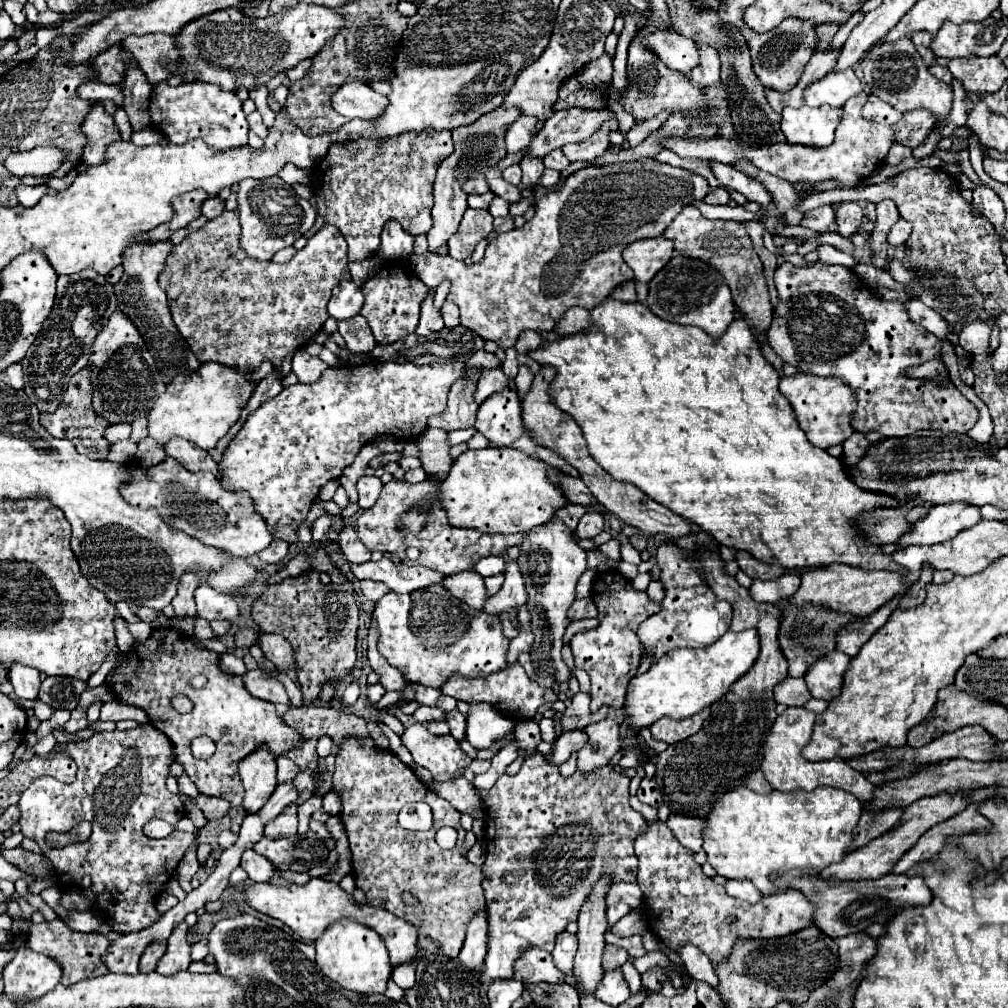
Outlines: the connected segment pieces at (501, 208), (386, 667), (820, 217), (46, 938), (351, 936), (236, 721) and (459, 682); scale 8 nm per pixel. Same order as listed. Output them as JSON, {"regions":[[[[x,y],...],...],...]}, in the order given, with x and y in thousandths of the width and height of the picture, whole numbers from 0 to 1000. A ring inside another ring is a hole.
{"regions":[[[[491,196],[485,202],[485,210],[487,210],[487,214],[503,214],[505,212],[505,200],[501,200],[499,196]]],[[[370,617],[368,623],[366,623],[366,633],[364,633],[364,637],[366,637],[364,653],[366,653],[366,659],[368,659],[370,667],[374,667],[374,671],[376,671],[376,679],[378,679],[384,687],[388,687],[388,685],[400,685],[400,683],[404,681],[400,669],[398,669],[392,661],[388,661],[388,659],[376,649],[376,645],[374,645],[372,617]]],[[[814,204],[814,206],[801,210],[799,218],[795,220],[795,224],[805,226],[809,230],[822,230],[826,222],[828,222],[828,212],[824,204]]],[[[63,913],[44,914],[41,917],[35,917],[35,915],[27,915],[29,923],[27,923],[27,935],[29,938],[35,942],[35,944],[41,944],[41,946],[47,946],[55,952],[59,952],[59,956],[63,958],[63,970],[61,970],[61,976],[64,978],[70,978],[74,974],[80,974],[84,970],[92,970],[92,968],[104,968],[108,962],[102,954],[102,948],[104,948],[104,942],[110,938],[110,933],[98,925],[90,925],[90,927],[84,927],[84,925],[74,925],[70,923]]],[[[340,913],[326,919],[318,931],[313,933],[314,940],[314,958],[320,962],[336,978],[356,984],[356,986],[380,986],[384,982],[384,974],[388,970],[386,946],[380,931],[376,927],[356,915]]],[[[154,623],[144,639],[134,639],[128,645],[126,653],[128,657],[118,661],[106,673],[106,681],[118,694],[144,702],[148,716],[172,736],[176,756],[184,760],[184,768],[188,768],[195,782],[207,790],[211,790],[211,770],[217,770],[217,766],[235,768],[237,754],[245,752],[259,740],[265,740],[271,750],[281,750],[301,736],[299,728],[279,714],[271,698],[249,692],[237,671],[225,669],[217,663],[217,649],[197,643],[186,629],[178,629],[172,623]],[[193,669],[203,669],[207,673],[203,683],[191,685],[188,681],[188,673]],[[174,688],[188,690],[191,704],[186,708],[176,706],[170,700]],[[199,728],[215,738],[213,748],[205,754],[195,754],[189,748],[189,734]]],[[[511,657],[509,661],[489,669],[489,671],[481,671],[481,673],[445,673],[445,677],[441,677],[441,681],[438,683],[439,688],[445,688],[449,690],[451,694],[459,694],[459,696],[465,696],[465,698],[475,698],[475,696],[483,696],[487,698],[489,702],[493,702],[499,710],[503,710],[505,714],[509,716],[521,716],[521,714],[527,714],[535,700],[543,694],[553,694],[551,688],[539,685],[533,677],[529,677],[521,665],[517,663],[515,657]]]]}

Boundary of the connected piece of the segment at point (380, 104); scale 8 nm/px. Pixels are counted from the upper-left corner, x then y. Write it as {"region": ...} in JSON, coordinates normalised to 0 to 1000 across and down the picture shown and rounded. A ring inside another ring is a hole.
{"region":[[[344,79],[332,89],[328,103],[330,103],[330,109],[342,115],[344,119],[350,119],[350,117],[366,119],[378,113],[378,109],[384,103],[384,97],[374,93],[366,83],[358,79]]]}

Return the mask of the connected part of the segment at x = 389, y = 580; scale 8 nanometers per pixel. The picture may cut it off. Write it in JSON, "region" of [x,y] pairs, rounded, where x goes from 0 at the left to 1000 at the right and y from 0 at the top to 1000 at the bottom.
{"region":[[[378,554],[376,558],[362,558],[362,560],[346,560],[348,567],[356,575],[376,575],[382,577],[390,587],[406,589],[416,583],[424,583],[428,579],[439,579],[441,571],[434,565],[422,562],[406,562],[406,560],[390,560],[386,554]]]}

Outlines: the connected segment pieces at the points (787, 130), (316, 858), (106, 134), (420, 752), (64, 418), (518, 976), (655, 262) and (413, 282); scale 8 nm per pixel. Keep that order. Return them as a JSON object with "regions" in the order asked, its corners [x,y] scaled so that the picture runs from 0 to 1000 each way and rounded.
{"regions":[[[[779,107],[775,111],[775,129],[783,143],[818,147],[826,143],[828,127],[834,119],[834,107]]],[[[305,825],[303,831],[259,831],[251,843],[265,853],[269,853],[277,863],[305,865],[313,859],[318,859],[326,847],[320,833],[313,829],[313,825]]],[[[94,101],[88,109],[88,113],[84,115],[82,123],[80,123],[84,135],[86,135],[86,143],[82,147],[82,161],[88,163],[88,165],[96,165],[100,163],[104,157],[102,157],[102,151],[104,147],[118,139],[118,129],[114,125],[114,119],[112,115],[104,109],[104,105],[100,101]]],[[[408,718],[406,722],[402,722],[398,734],[400,734],[400,738],[404,740],[404,744],[408,746],[412,758],[424,762],[424,764],[430,768],[430,774],[432,774],[432,776],[447,774],[455,762],[461,762],[461,760],[465,760],[465,756],[467,756],[467,752],[455,742],[455,736],[453,736],[447,728],[443,728],[443,732],[432,730],[432,728],[428,728],[420,718]]],[[[84,363],[76,371],[70,373],[70,379],[66,381],[61,401],[55,409],[43,409],[41,411],[41,423],[53,433],[53,435],[66,435],[74,440],[74,444],[90,454],[106,454],[108,450],[108,437],[104,435],[104,427],[108,425],[108,419],[100,417],[96,411],[92,411],[90,395],[92,395],[92,383],[90,383],[90,363]]],[[[525,940],[517,946],[517,950],[511,954],[511,972],[523,976],[559,976],[561,966],[549,956],[549,950],[545,944],[537,940]]],[[[644,236],[624,242],[618,250],[620,260],[630,270],[630,280],[646,280],[648,274],[666,258],[668,240],[662,236]]],[[[380,262],[376,272],[366,276],[358,284],[358,288],[362,292],[362,302],[358,306],[358,313],[364,315],[368,329],[372,333],[372,339],[376,343],[386,343],[386,341],[402,335],[404,331],[412,329],[414,319],[416,319],[416,304],[418,304],[418,298],[424,294],[426,286],[410,270],[388,264],[388,262]]]]}

